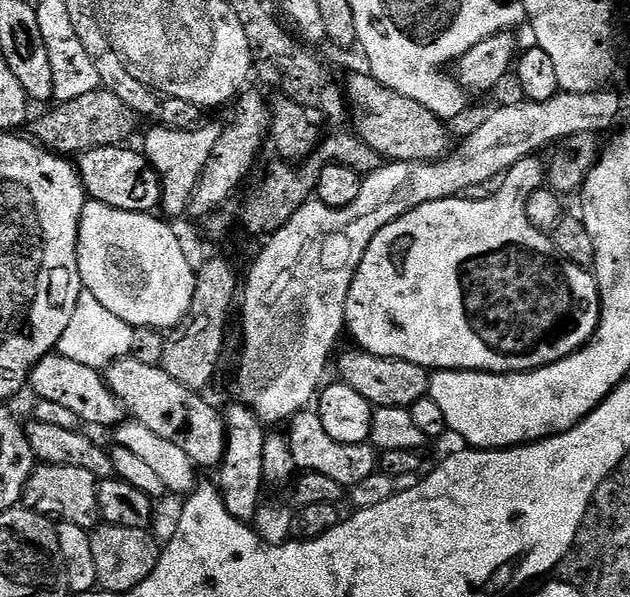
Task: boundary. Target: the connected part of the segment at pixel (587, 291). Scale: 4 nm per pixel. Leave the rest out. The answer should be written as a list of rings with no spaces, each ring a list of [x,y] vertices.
[[[536,156],[524,160],[508,169],[503,177],[504,185],[493,196],[485,200],[453,198],[426,202],[410,210],[402,218],[390,222],[378,234],[374,234],[372,247],[366,250],[356,271],[356,283],[348,295],[348,315],[346,328],[357,340],[359,347],[376,355],[394,356],[399,360],[410,360],[429,370],[475,370],[477,372],[531,372],[533,368],[544,368],[570,354],[579,352],[593,336],[601,324],[602,288],[597,277],[591,276],[589,269],[568,259],[556,248],[556,243],[547,231],[533,224],[528,216],[528,202],[534,193],[545,183],[546,168],[539,164]]]

